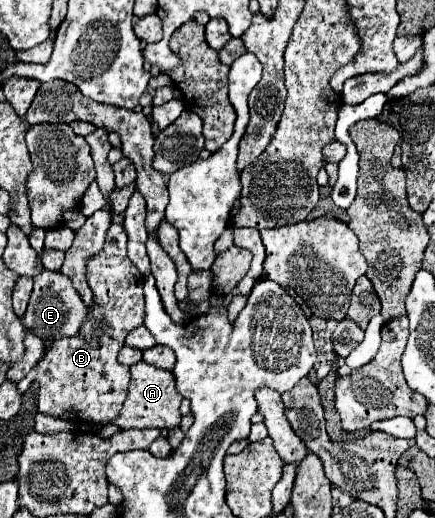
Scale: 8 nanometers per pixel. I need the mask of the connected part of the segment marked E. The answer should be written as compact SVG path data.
M43 268L41 274L35 276L33 283L31 302L25 314L25 328L47 342L53 342L65 336L75 336L87 316L87 306L83 304L81 296L73 288L71 280L65 278L61 272L49 272Z

